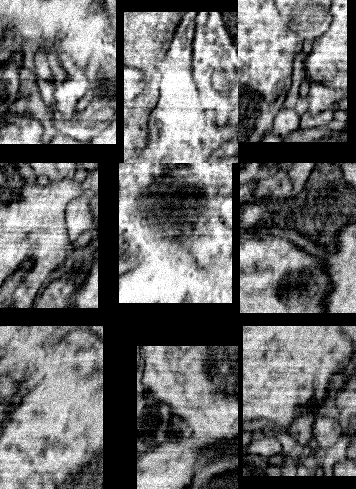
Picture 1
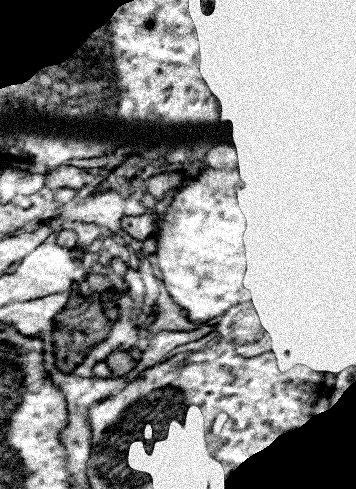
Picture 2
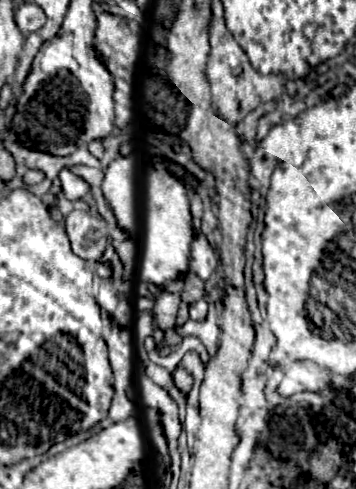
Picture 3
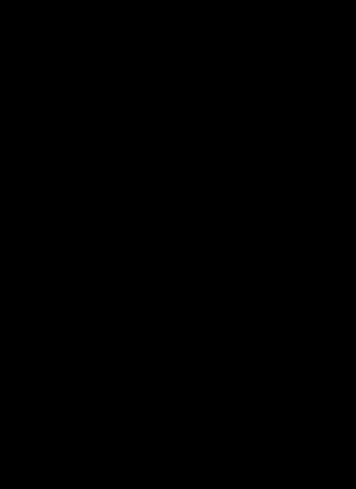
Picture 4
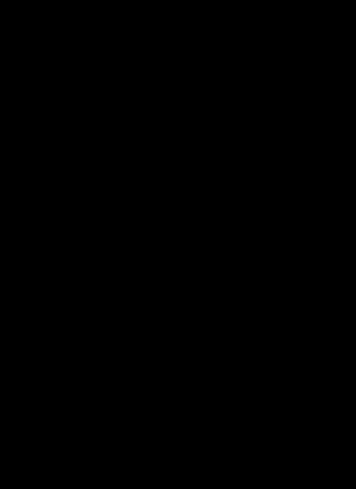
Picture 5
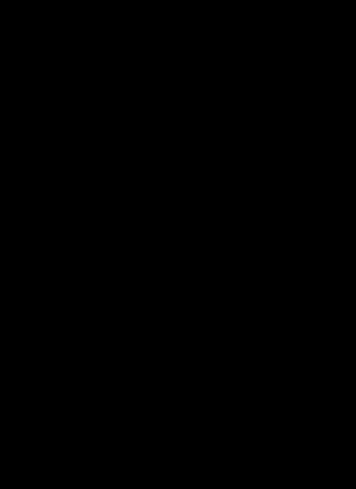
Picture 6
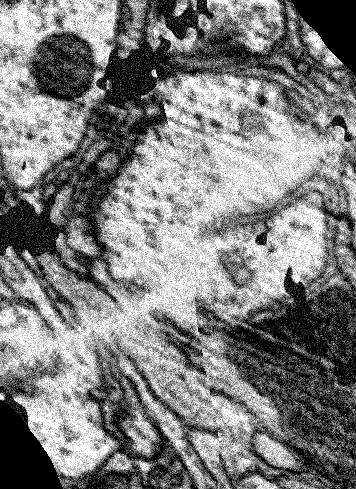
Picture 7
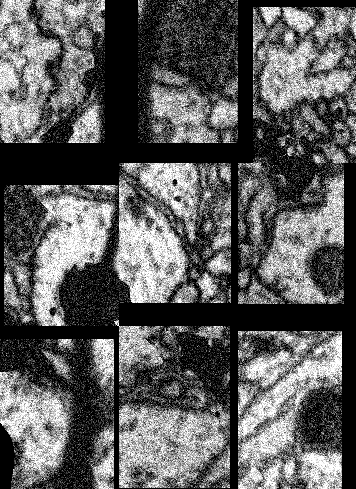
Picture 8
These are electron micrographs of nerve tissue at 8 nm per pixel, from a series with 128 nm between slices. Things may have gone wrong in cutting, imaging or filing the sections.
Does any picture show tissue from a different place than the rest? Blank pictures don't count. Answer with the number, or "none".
none

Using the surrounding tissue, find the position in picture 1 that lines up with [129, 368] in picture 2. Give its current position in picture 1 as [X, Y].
[286, 134]

